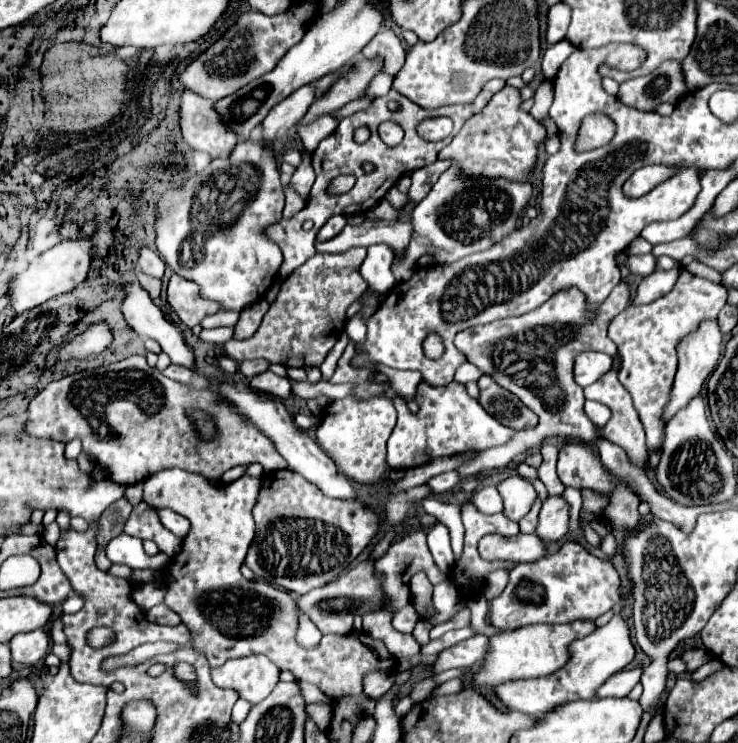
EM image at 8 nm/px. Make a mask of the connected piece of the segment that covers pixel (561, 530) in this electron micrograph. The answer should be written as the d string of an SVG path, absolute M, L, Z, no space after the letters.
M562 495L548 497L540 511L540 521L536 527L536 535L542 537L546 543L558 541L568 533L570 525L570 505Z

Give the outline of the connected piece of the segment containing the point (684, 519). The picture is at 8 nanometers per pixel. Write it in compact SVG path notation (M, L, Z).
M620 281L614 291L606 297L606 301L598 307L596 315L588 315L588 303L582 291L578 289L566 289L552 295L542 307L528 311L520 317L508 317L494 321L490 325L476 325L470 329L464 329L456 335L456 347L466 353L468 361L480 367L486 375L490 375L498 385L514 393L522 403L526 403L538 417L540 423L532 431L518 431L514 433L514 439L510 443L504 443L502 447L486 449L476 459L472 459L468 465L458 467L458 473L466 479L470 475L508 465L516 455L524 453L528 447L542 445L546 439L570 439L570 441L582 441L596 447L602 465L610 469L618 479L630 485L630 489L636 491L636 495L650 503L652 515L656 515L662 521L674 523L684 533L690 533L694 529L694 521L700 513L710 511L714 504L701 506L684 506L672 503L664 493L658 493L656 485L648 479L646 471L638 465L634 465L624 449L618 445L606 441L600 437L596 425L586 417L584 413L584 393L582 387L574 381L574 357L582 351L594 351L594 349L614 349L616 343L608 339L606 331L610 321L622 313L628 307L630 301L630 287L628 283Z

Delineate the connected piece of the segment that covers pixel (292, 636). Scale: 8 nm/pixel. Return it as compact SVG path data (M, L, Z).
M182 469L158 471L158 475L152 475L150 479L144 481L144 501L150 507L154 509L174 507L176 513L182 513L192 523L190 533L184 537L182 551L164 569L164 573L174 579L172 583L168 583L168 595L164 603L182 617L182 623L194 635L194 647L206 653L210 667L220 667L234 657L262 653L268 655L278 665L278 669L282 671L288 669L294 673L296 679L316 683L324 691L324 695L332 699L338 699L342 695L362 695L362 679L366 673L388 671L396 667L396 659L388 653L382 641L372 639L364 631L350 631L350 635L324 635L314 649L304 649L296 643L296 631L298 631L298 613L294 611L296 599L288 591L278 589L272 583L248 581L240 577L240 565L244 563L246 551L254 539L252 507L258 501L260 483L262 477L250 477L250 475L244 475L232 483L212 483L208 479L202 479L202 475L194 475Z

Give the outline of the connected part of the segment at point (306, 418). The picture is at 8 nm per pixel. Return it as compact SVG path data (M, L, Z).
M297 413L296 417L294 417L294 421L296 421L296 425L298 425L300 429L306 429L306 431L320 425L320 419L318 419L318 417L314 417L314 415L305 415L304 413Z

